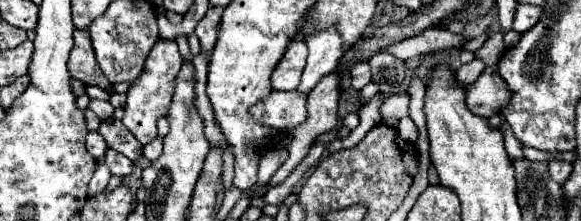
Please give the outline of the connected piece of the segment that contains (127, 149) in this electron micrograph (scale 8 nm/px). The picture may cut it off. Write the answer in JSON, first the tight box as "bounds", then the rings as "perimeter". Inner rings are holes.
{"bounds":[99,117,143,161],"perimeter":[[[113,117],[107,119],[107,121],[101,121],[99,133],[107,139],[109,149],[115,149],[115,151],[123,153],[131,161],[137,161],[141,157],[143,145],[127,131],[127,127],[121,121],[117,121]]]}

